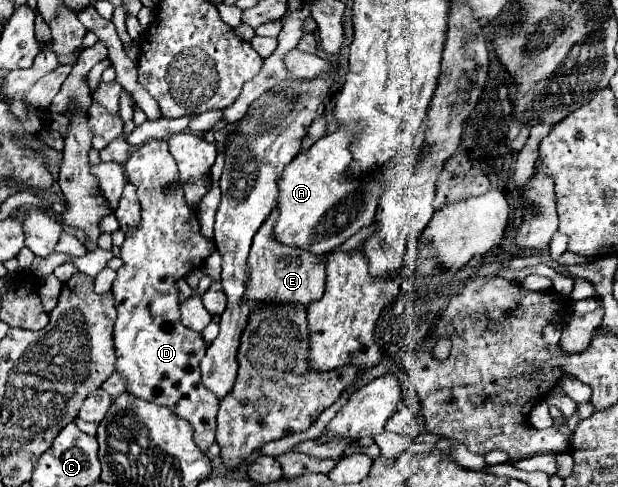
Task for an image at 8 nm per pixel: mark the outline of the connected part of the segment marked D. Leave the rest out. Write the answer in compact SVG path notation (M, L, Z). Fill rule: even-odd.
M152 140L144 146L132 150L130 158L124 164L124 172L132 184L138 186L138 200L142 204L142 222L136 230L126 232L126 240L122 244L120 258L124 266L118 270L118 276L112 286L112 294L116 298L118 318L114 324L114 346L116 346L116 372L126 380L126 390L136 394L142 400L156 402L168 406L180 418L188 420L194 428L194 440L200 450L208 450L214 442L216 430L216 412L218 398L210 394L210 390L200 382L200 360L206 354L206 342L202 334L186 328L178 318L178 290L174 282L184 278L190 270L201 267L214 252L214 246L200 234L200 222L196 212L188 210L184 202L184 192L180 188L168 190L168 184L178 182L178 170L174 158L168 152L166 140Z

